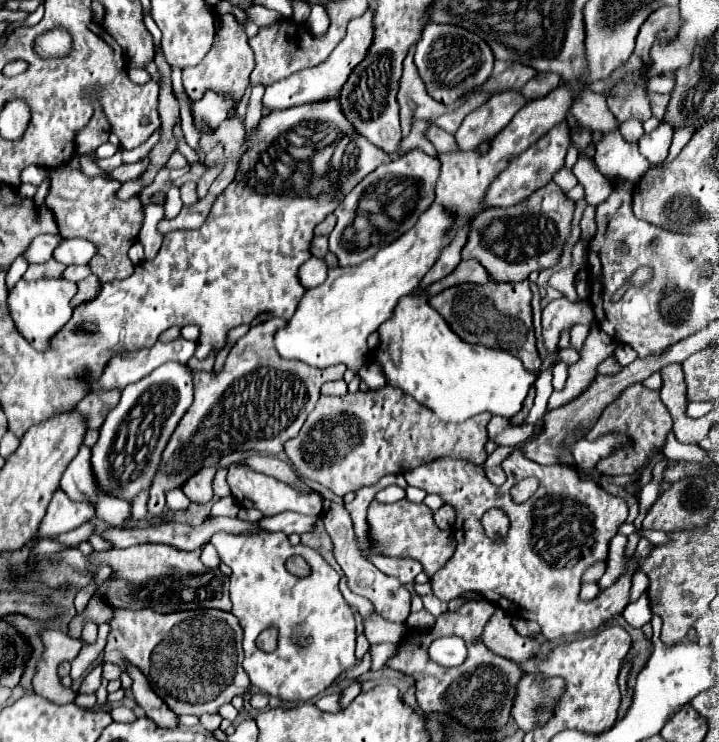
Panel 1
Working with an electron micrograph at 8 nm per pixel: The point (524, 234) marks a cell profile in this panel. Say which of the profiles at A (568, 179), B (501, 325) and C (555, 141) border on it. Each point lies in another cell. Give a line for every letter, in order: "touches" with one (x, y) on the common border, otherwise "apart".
A: touches (558, 185)
B: touches (507, 282)
C: touches (521, 200)

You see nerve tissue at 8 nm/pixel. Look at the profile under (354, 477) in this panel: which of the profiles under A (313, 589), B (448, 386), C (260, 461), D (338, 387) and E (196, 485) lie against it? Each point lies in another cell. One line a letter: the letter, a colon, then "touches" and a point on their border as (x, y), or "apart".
A: apart
B: touches (433, 410)
C: touches (293, 469)
D: touches (333, 395)
E: apart

